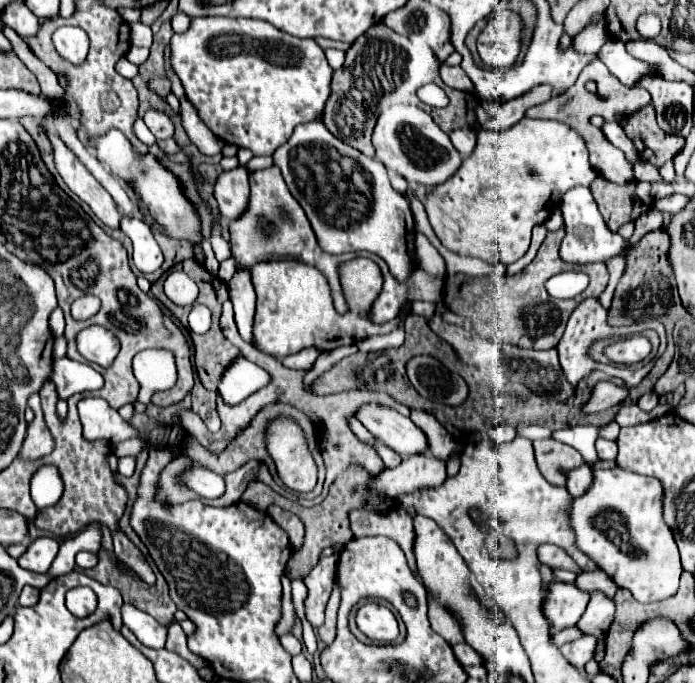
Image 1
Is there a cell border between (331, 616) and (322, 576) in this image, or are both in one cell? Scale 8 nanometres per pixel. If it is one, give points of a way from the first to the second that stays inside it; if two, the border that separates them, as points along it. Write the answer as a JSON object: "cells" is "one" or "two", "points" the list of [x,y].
{"cells":"two","points":[[317,629],[319,629],[323,625],[326,607],[328,606],[333,591],[334,575],[336,575]]}

